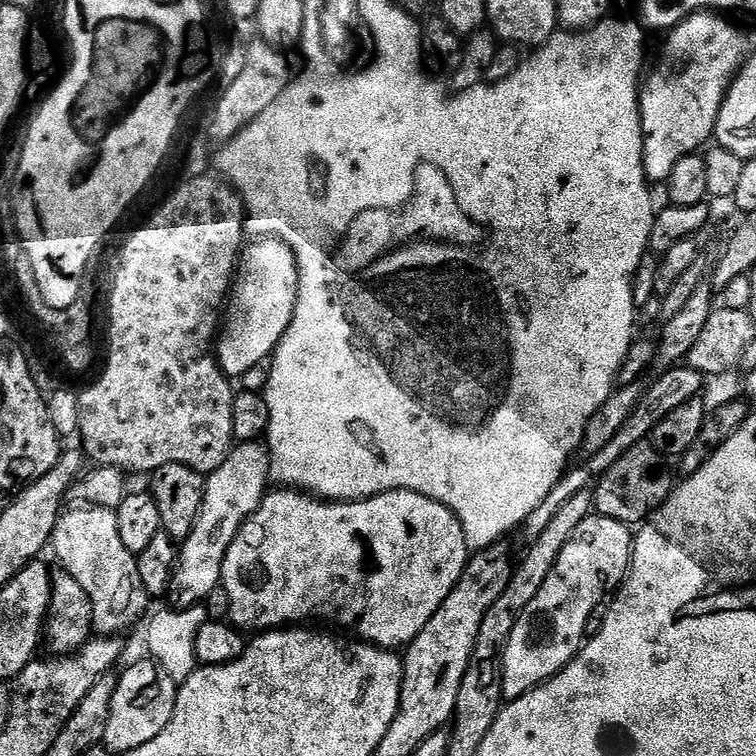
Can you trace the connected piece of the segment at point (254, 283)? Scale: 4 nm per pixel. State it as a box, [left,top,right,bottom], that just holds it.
[214,236,299,378]

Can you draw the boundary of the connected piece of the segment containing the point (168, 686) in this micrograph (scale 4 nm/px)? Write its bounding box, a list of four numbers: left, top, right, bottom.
[103,659,178,754]

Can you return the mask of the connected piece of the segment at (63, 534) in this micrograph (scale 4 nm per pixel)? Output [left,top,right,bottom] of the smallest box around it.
[51,506,150,634]

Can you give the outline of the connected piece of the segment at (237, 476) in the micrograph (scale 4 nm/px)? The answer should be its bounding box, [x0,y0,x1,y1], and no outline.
[170,440,272,609]

